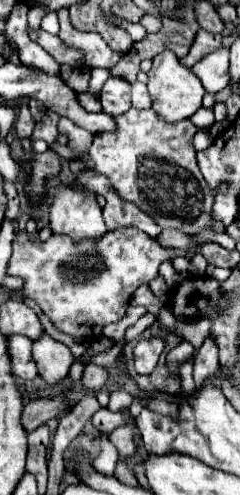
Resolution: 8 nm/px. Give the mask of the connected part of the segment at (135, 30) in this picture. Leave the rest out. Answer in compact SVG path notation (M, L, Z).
M122 21L120 25L132 35L132 41L134 41L134 43L146 37L146 29L144 29L140 23L128 23L128 21Z

